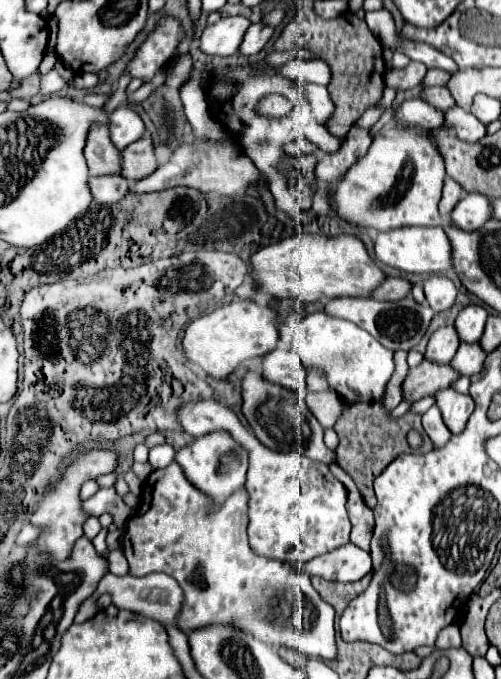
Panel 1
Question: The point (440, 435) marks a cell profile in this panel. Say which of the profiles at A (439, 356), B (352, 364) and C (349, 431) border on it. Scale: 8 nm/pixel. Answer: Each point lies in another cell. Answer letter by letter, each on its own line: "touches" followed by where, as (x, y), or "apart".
A: apart
B: apart
C: touches (421, 423)

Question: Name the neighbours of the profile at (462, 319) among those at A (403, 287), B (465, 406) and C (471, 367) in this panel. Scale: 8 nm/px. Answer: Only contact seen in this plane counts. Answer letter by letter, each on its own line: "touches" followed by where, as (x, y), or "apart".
A: apart
B: apart
C: touches (469, 342)

